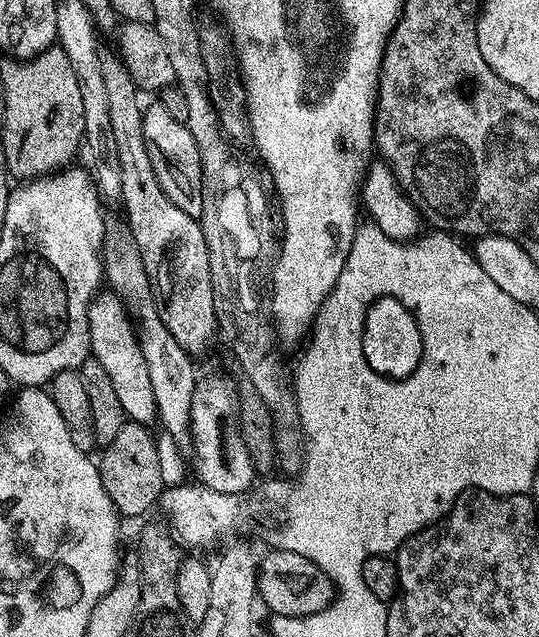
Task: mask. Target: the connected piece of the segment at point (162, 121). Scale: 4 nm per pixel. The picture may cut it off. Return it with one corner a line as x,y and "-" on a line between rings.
154,100
151,106
147,105
142,112
142,127
144,128
144,144
148,148
148,160
152,160
152,168
156,172
156,180
160,180
160,188
180,208
180,212
188,212
188,216
199,219
201,216
201,166
196,143
185,122
175,120
168,108
162,106
161,101

